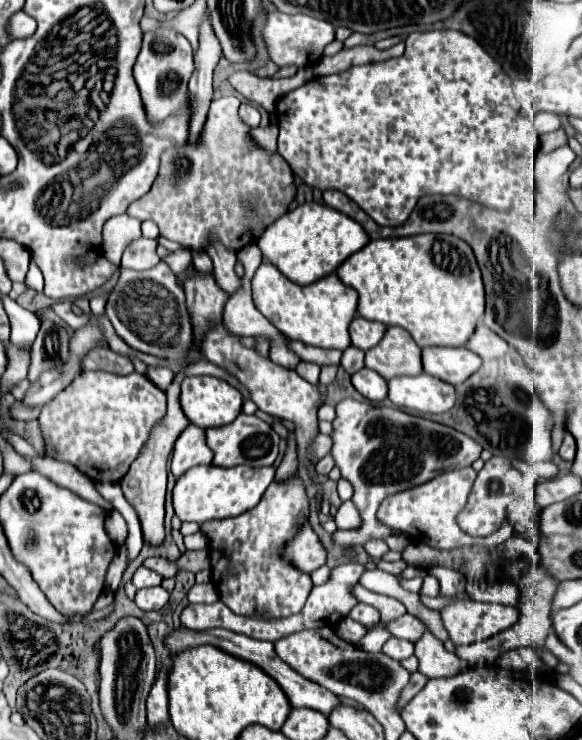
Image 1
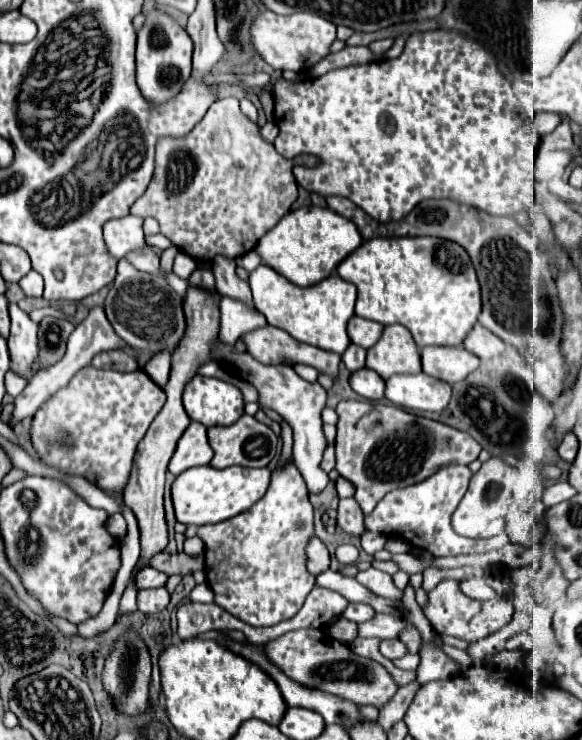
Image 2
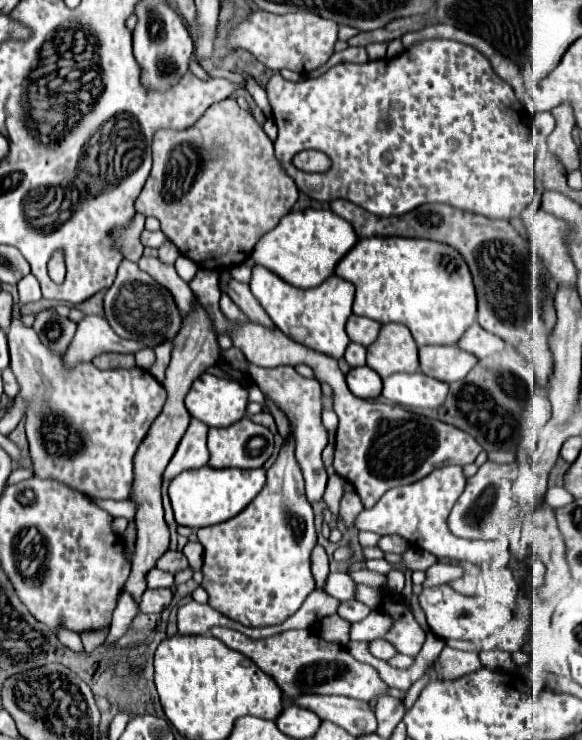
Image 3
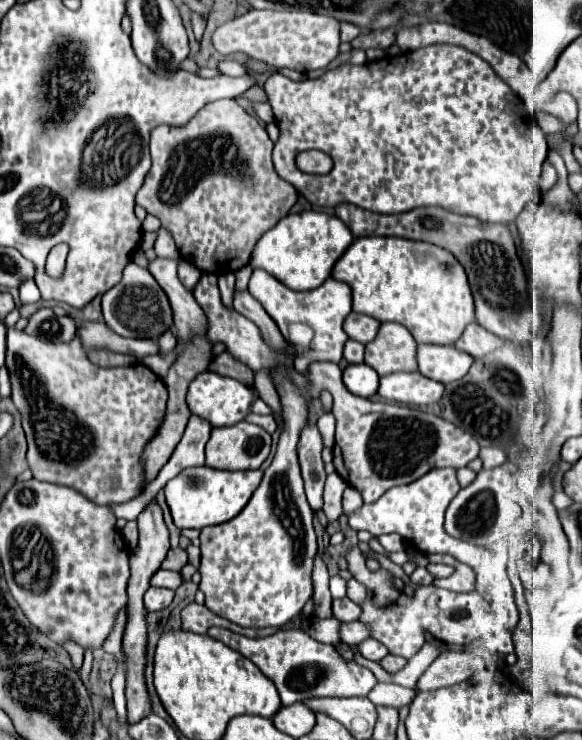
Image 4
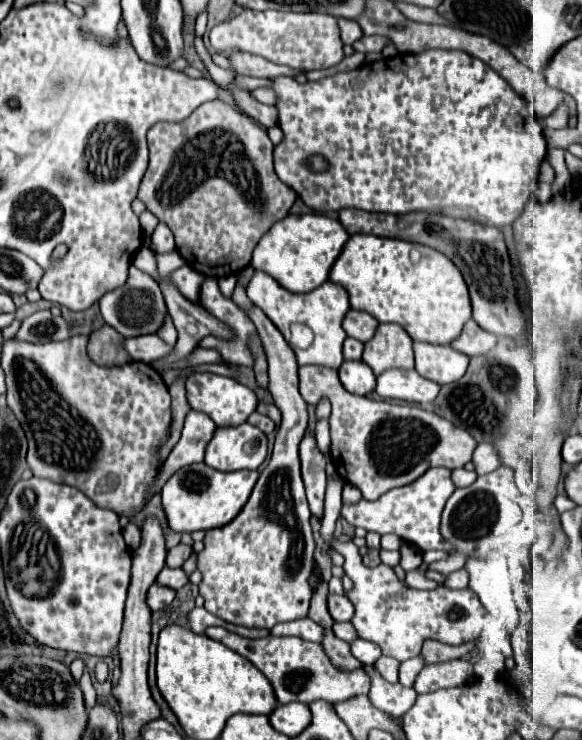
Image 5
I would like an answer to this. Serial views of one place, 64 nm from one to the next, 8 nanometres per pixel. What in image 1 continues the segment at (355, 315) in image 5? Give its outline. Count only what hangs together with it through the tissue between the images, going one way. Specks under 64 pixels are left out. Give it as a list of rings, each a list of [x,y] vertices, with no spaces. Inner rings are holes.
[[[356,316],[350,324],[352,344],[360,350],[370,350],[372,346],[376,346],[382,340],[384,332],[386,332],[386,326],[382,322],[372,322],[362,316]]]

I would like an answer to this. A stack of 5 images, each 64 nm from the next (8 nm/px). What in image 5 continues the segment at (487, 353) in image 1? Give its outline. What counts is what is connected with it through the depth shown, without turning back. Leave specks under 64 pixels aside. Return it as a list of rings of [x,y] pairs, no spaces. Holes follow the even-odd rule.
[[[468,320],[458,336],[456,342],[452,342],[450,346],[466,356],[478,356],[478,354],[486,354],[496,346],[498,338],[486,330],[482,330],[474,320]]]

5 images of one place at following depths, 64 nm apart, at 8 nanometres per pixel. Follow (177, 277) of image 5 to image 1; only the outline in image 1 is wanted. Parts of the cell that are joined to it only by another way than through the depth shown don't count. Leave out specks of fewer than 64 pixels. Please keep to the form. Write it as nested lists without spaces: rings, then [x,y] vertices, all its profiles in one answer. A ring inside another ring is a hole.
[[[178,248],[176,252],[166,256],[166,262],[174,270],[176,276],[182,276],[192,268],[192,254],[188,250],[184,250],[184,248]]]

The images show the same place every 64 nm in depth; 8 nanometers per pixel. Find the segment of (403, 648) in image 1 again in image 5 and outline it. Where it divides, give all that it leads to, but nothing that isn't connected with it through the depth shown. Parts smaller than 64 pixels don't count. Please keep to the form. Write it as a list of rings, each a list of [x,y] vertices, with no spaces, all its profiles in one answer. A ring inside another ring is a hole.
[[[354,640],[354,642],[350,644],[350,652],[352,652],[352,656],[356,656],[362,664],[374,664],[374,662],[382,656],[380,648],[376,648],[376,644],[372,644],[372,642],[368,642],[368,640]]]

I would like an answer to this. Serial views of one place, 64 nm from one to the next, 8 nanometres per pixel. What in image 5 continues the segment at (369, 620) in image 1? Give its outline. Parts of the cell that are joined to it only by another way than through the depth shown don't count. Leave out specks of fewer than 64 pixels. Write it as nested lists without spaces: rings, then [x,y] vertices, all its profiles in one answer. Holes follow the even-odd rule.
[[[328,594],[328,612],[334,622],[348,622],[354,616],[354,606],[344,594]]]

